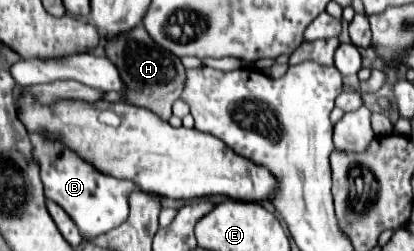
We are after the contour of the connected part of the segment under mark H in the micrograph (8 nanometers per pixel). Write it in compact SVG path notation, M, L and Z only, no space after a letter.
M137 26L135 30L131 30L131 34L123 34L123 38L119 38L119 42L111 42L111 46L107 46L105 52L107 52L107 58L119 70L119 76L125 84L125 92L123 92L125 102L129 102L133 106L143 106L143 108L151 110L153 114L157 114L161 120L169 120L171 106L183 90L185 68L175 54L171 54L169 50L155 44L143 32L147 32L147 30L143 26Z

